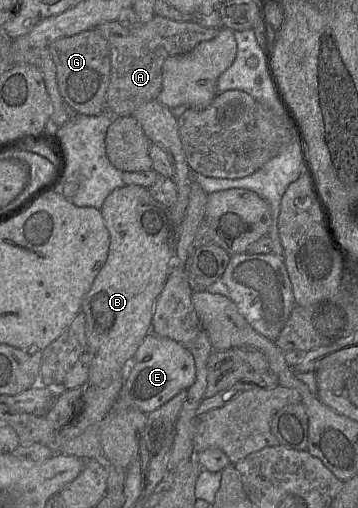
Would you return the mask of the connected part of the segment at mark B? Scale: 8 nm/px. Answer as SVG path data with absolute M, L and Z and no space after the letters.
M125 185L115 189L105 199L100 212L110 234L108 258L81 305L86 317L86 352L92 356L88 384L96 386L113 373L126 371L144 338L151 333L155 303L173 264L177 240L177 225L170 208L155 200L144 187Z

